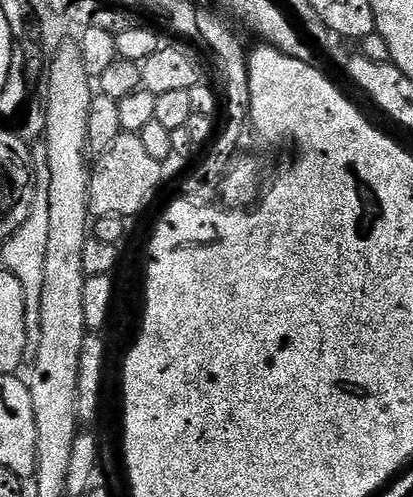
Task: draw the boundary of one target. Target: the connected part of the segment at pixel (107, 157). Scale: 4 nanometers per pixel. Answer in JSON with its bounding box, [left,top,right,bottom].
[89,132,162,219]

